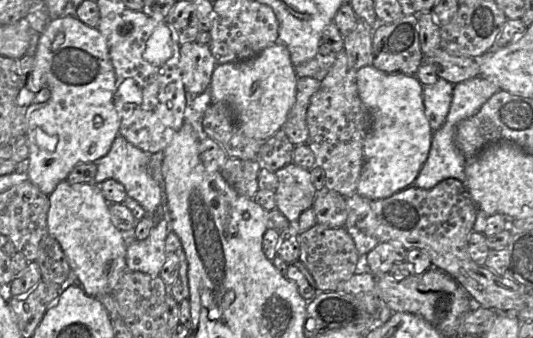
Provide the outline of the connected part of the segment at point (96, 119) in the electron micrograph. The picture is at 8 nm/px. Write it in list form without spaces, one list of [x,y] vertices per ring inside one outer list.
[[[74,16],[50,20],[40,34],[34,61],[34,88],[48,88],[50,98],[43,107],[28,114],[25,134],[29,147],[27,173],[29,180],[49,196],[61,181],[67,179],[76,165],[104,157],[119,135],[120,117],[114,106],[116,76],[105,37],[97,28],[85,25]]]

